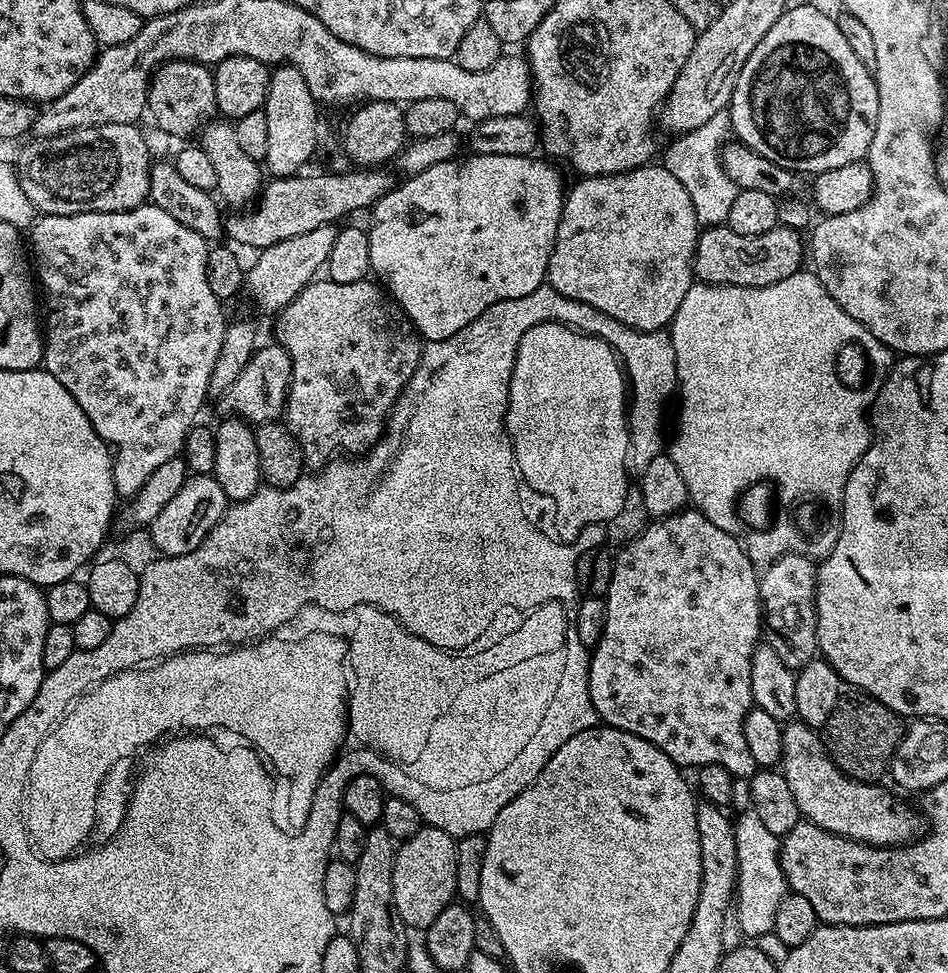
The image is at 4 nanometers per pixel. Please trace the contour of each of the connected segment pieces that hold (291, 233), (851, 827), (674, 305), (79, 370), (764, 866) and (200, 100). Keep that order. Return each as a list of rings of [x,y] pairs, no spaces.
[[[368,166],[361,170],[352,170],[356,172],[328,172],[325,174],[325,176],[304,176],[305,174],[297,174],[295,176],[277,176],[275,178],[269,179],[268,181],[261,187],[260,189],[260,195],[258,199],[249,207],[247,210],[249,212],[244,212],[241,214],[241,216],[228,216],[227,219],[224,221],[224,231],[226,233],[227,239],[229,240],[233,245],[241,246],[240,244],[245,244],[248,248],[253,248],[253,250],[259,250],[261,248],[269,248],[270,246],[274,246],[274,242],[286,242],[286,238],[298,238],[298,234],[310,234],[310,230],[318,230],[318,226],[326,226],[327,224],[336,224],[337,222],[340,222],[340,219],[343,218],[343,216],[352,216],[355,214],[355,212],[360,212],[365,208],[365,210],[371,209],[375,204],[378,203],[379,200],[381,200],[385,194],[390,191],[392,188],[395,188],[398,180],[395,175],[391,171],[383,170],[381,167],[378,166]]]
[[[797,723],[797,728],[784,732],[784,751],[782,753],[782,771],[790,790],[794,793],[794,802],[798,802],[801,817],[807,823],[817,824],[822,830],[844,836],[847,840],[856,840],[859,844],[873,846],[903,846],[917,839],[916,831],[922,824],[919,811],[907,808],[900,800],[892,800],[892,796],[876,782],[852,780],[828,757],[821,733],[811,724]]]
[[[649,162],[640,168],[629,172],[619,172],[613,176],[586,176],[577,179],[577,184],[567,189],[562,206],[562,214],[558,222],[558,234],[548,259],[547,283],[551,284],[558,294],[566,294],[566,298],[574,298],[578,302],[586,302],[586,306],[594,306],[594,310],[602,310],[610,318],[614,318],[621,326],[636,328],[640,332],[664,330],[669,327],[678,310],[682,306],[682,298],[686,298],[686,290],[690,290],[694,283],[692,260],[696,257],[696,243],[700,237],[702,226],[694,214],[694,202],[690,202],[690,194],[686,194],[686,186],[670,174],[663,163]]]
[[[151,202],[139,204],[134,210],[121,212],[83,212],[73,216],[41,215],[32,223],[30,235],[30,256],[34,261],[34,276],[42,289],[43,303],[44,300],[48,303],[48,324],[46,320],[46,331],[43,333],[43,371],[54,374],[54,378],[58,378],[58,382],[62,382],[62,386],[70,390],[70,398],[74,398],[74,402],[82,406],[82,414],[90,418],[96,433],[114,449],[112,477],[117,497],[137,496],[150,478],[150,474],[154,474],[154,470],[158,470],[162,462],[175,460],[183,453],[184,440],[197,423],[196,415],[199,414],[204,400],[209,397],[210,373],[214,370],[214,362],[218,362],[218,350],[222,350],[222,338],[226,327],[224,312],[220,309],[223,308],[222,302],[216,297],[214,290],[210,290],[210,282],[206,278],[209,241],[194,234],[194,230],[182,226],[182,222],[174,222],[174,218],[166,214],[166,210],[158,210],[158,206]]]
[[[751,810],[735,817],[734,827],[734,846],[738,846],[734,920],[740,923],[741,930],[748,936],[769,935],[774,926],[774,914],[778,914],[778,906],[789,891],[788,880],[780,865],[780,840],[766,830],[762,818]]]
[[[169,60],[152,73],[148,82],[147,115],[169,136],[195,137],[217,115],[213,69],[196,60]]]

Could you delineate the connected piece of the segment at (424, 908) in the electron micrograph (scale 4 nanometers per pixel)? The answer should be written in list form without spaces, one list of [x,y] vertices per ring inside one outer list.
[[[422,826],[418,834],[403,841],[396,849],[396,857],[392,859],[392,881],[394,882],[394,906],[402,918],[402,922],[409,929],[426,930],[446,910],[446,906],[453,903],[456,896],[456,840],[446,834],[446,830]]]

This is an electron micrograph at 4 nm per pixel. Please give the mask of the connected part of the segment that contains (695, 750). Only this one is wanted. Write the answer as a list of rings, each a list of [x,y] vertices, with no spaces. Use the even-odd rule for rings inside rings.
[[[677,510],[657,519],[641,536],[636,536],[624,549],[615,553],[613,578],[604,600],[606,606],[606,626],[602,638],[591,653],[590,674],[588,675],[588,693],[590,702],[594,702],[597,717],[607,727],[626,730],[662,750],[662,754],[688,770],[695,770],[702,764],[713,764],[730,770],[733,778],[751,777],[758,766],[746,746],[744,719],[753,705],[751,694],[752,656],[762,640],[762,609],[760,607],[760,576],[758,569],[750,562],[744,552],[744,545],[735,540],[732,532],[722,530],[710,522],[701,512],[695,510]]]

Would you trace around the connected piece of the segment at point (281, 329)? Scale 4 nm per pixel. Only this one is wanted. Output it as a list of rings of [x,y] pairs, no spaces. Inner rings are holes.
[[[317,278],[307,284],[275,320],[275,343],[283,346],[292,363],[282,420],[300,444],[305,465],[323,466],[337,454],[367,452],[384,435],[388,415],[420,361],[422,337],[412,321],[379,283],[368,278],[358,282]]]

